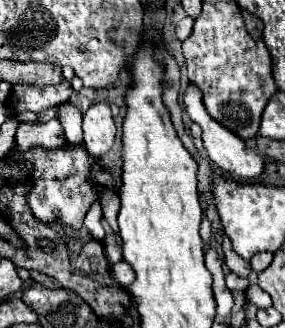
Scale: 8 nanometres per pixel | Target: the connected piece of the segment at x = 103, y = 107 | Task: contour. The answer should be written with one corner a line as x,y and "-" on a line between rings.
95,103
83,115
83,133
85,133
85,149
89,155
101,159
113,145
115,139
115,123
111,117
111,109
107,103

